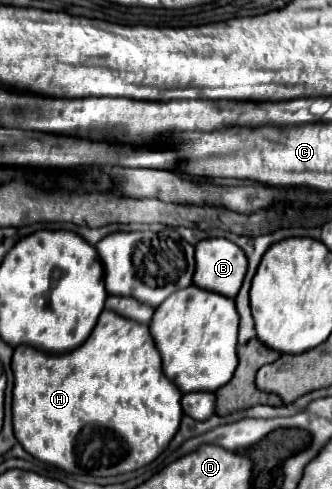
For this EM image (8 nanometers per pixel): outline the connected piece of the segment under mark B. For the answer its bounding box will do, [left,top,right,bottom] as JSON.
[194,238,248,298]

